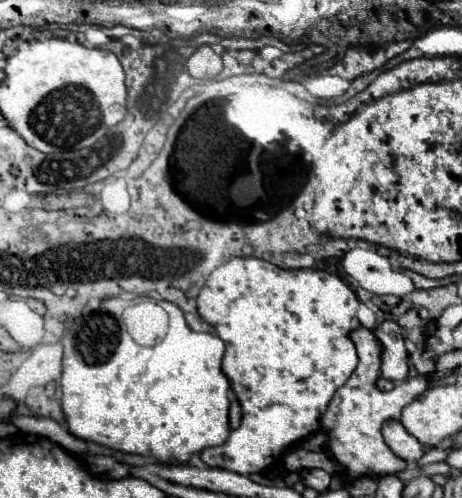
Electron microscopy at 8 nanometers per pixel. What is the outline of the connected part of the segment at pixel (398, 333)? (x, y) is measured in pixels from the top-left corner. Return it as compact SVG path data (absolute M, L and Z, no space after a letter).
M383 322L375 328L375 336L383 346L381 354L381 374L391 382L407 380L409 376L409 356L405 350L403 328L397 322Z

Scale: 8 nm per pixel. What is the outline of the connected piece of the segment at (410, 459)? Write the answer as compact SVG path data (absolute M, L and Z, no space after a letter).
M387 422L383 426L383 438L391 452L407 464L415 464L423 456L423 446L411 434L407 434L401 422Z

